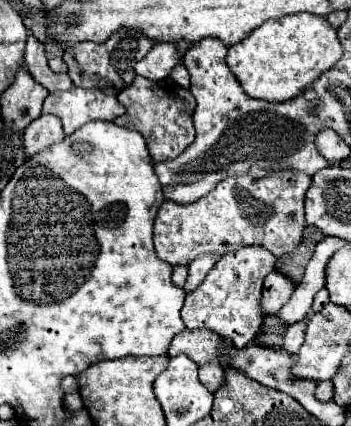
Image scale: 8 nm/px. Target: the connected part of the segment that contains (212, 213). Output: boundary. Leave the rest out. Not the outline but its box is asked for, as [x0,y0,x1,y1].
[153,170,311,266]

